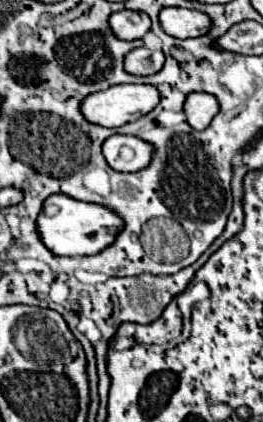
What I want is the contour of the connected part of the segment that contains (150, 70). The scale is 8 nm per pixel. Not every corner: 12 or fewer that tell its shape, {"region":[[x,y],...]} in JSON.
{"region":[[132,49],[124,57],[130,75],[154,75],[162,69],[162,51]]}

